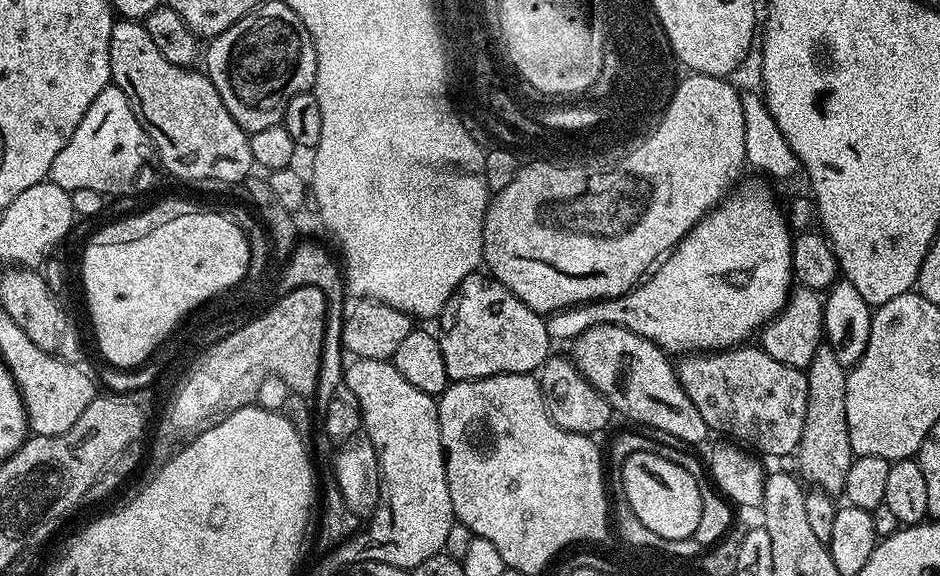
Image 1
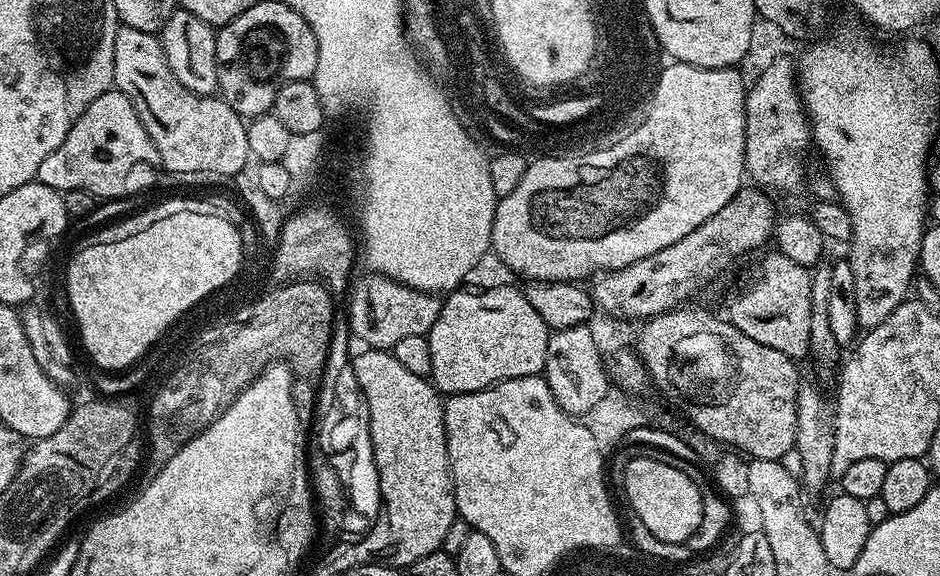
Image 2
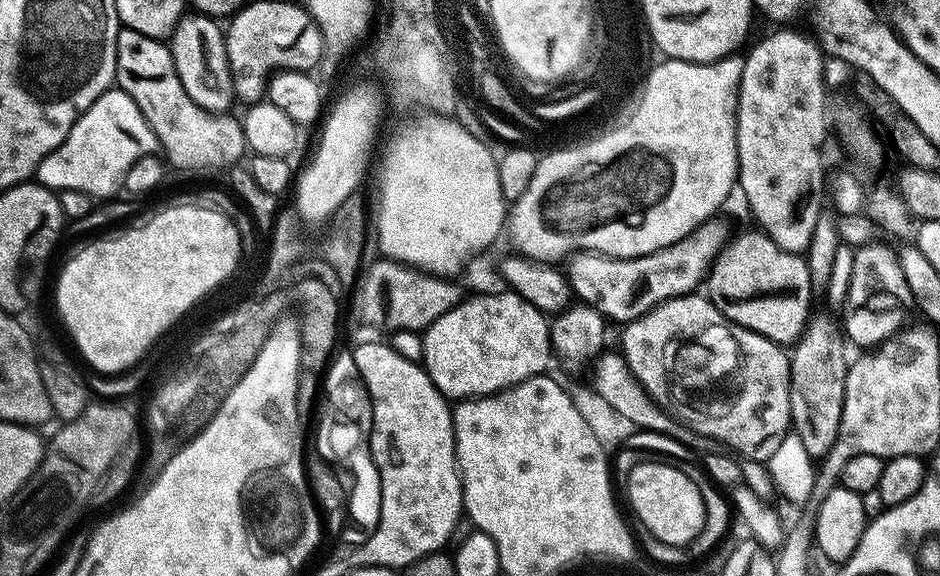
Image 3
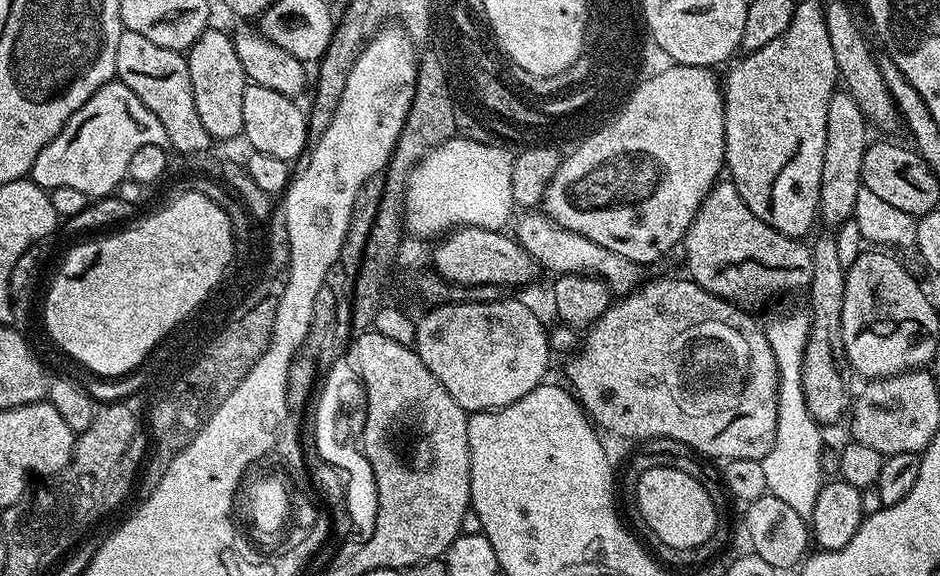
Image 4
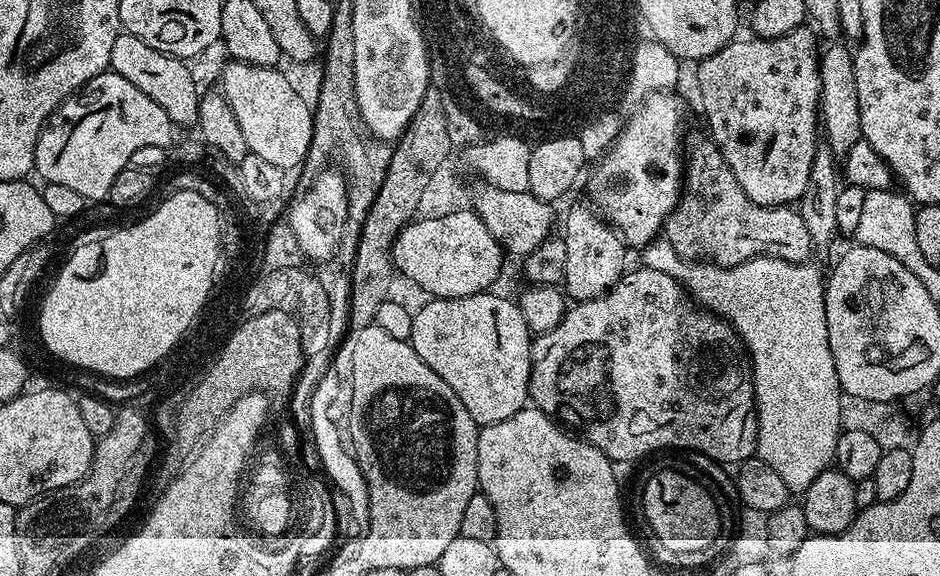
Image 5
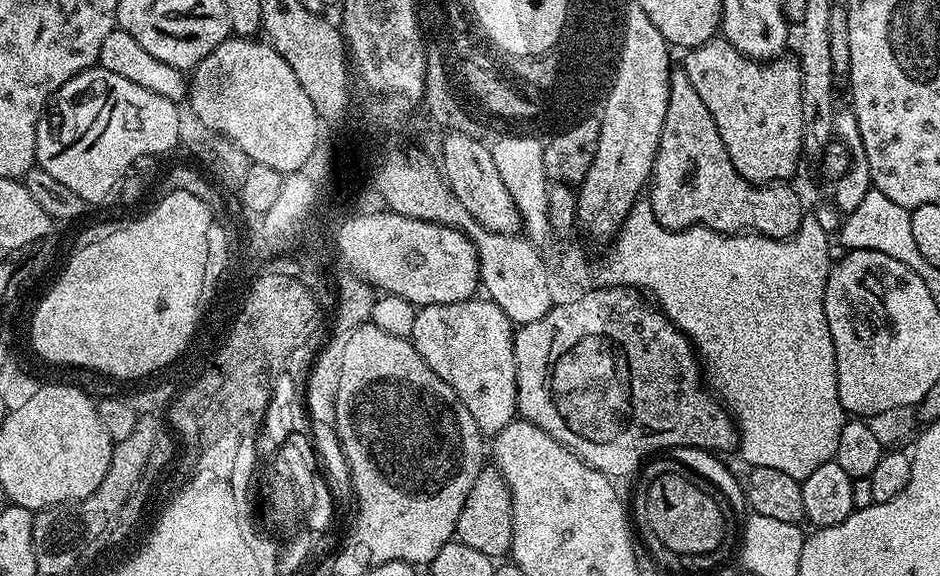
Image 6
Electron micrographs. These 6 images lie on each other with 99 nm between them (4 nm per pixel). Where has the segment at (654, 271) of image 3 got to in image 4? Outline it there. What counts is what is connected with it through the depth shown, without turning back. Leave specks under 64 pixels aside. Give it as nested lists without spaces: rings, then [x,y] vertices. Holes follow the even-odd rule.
[[[524,210],[516,220],[514,239],[536,259],[541,269],[549,268],[552,274],[587,274],[604,281],[609,293],[617,297],[627,296],[636,291],[641,283],[641,265],[627,260],[622,254],[614,254],[614,250],[606,250],[606,246],[598,246],[598,242],[590,242],[582,234],[569,228],[558,226],[550,217],[540,210]]]

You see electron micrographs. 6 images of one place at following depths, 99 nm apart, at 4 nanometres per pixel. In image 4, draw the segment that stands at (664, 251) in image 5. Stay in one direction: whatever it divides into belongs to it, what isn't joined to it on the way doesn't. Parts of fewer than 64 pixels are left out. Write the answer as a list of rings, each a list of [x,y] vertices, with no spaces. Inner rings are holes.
[[[788,312],[777,320],[766,324],[768,341],[776,359],[776,402],[778,404],[778,426],[776,441],[760,461],[763,473],[766,474],[768,492],[792,506],[801,516],[811,517],[814,502],[818,502],[818,494],[826,483],[819,462],[823,452],[821,425],[811,416],[803,396],[803,356],[808,342],[809,313]]]

